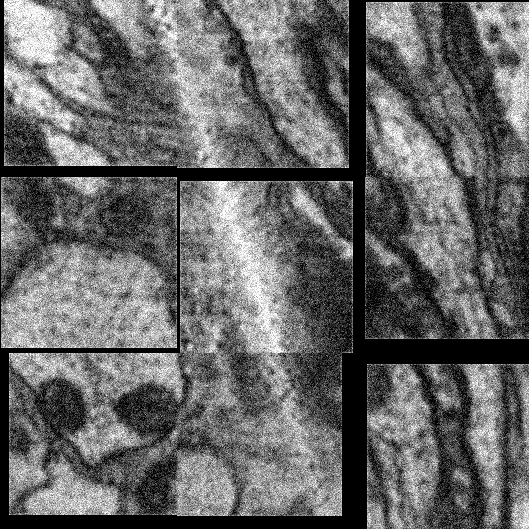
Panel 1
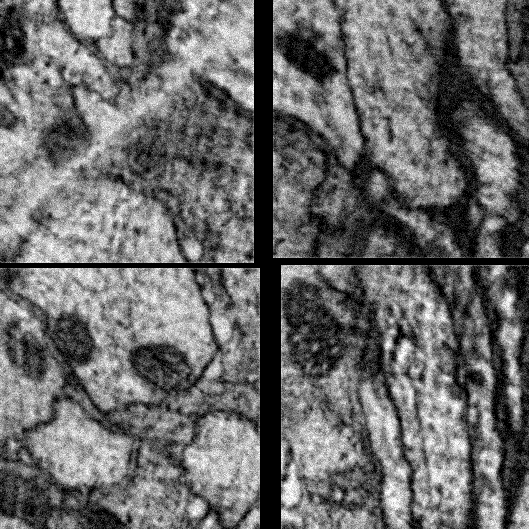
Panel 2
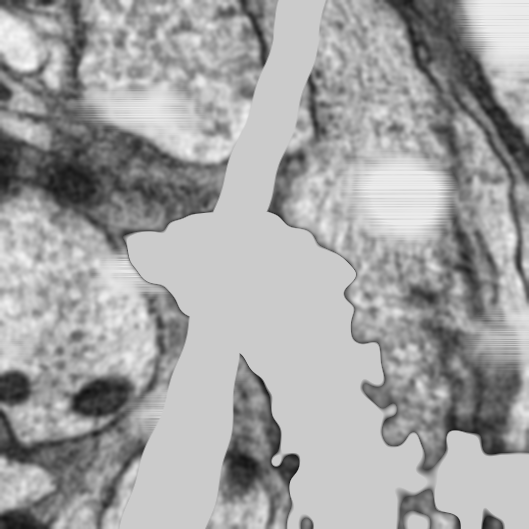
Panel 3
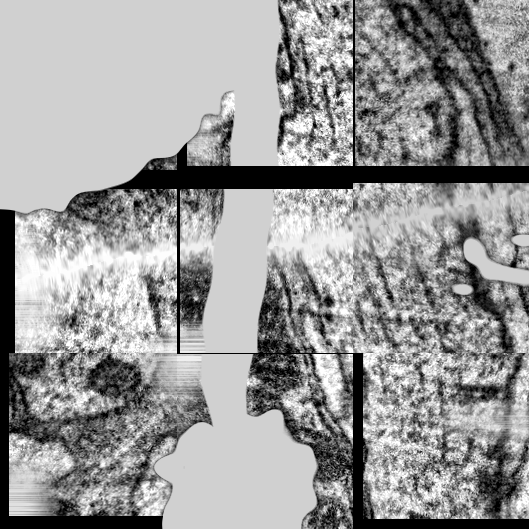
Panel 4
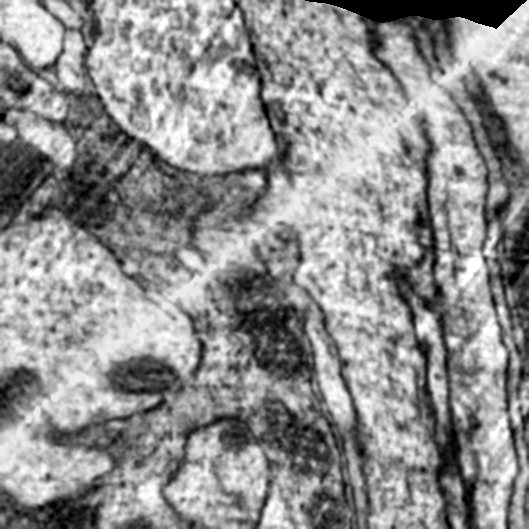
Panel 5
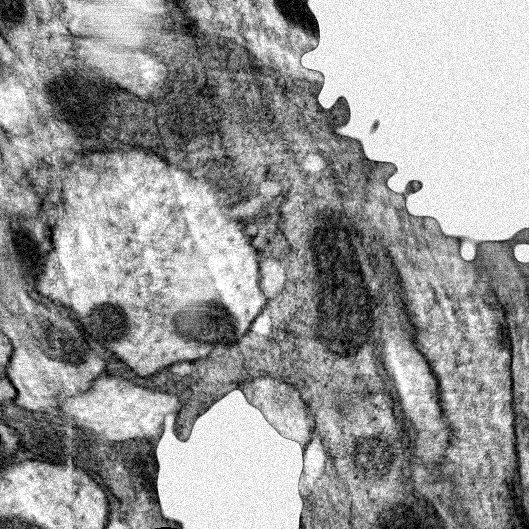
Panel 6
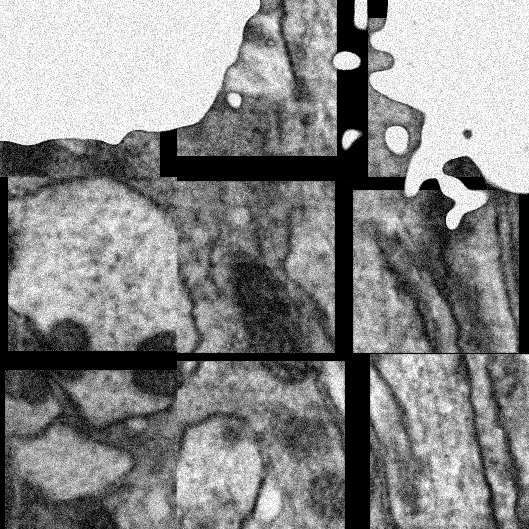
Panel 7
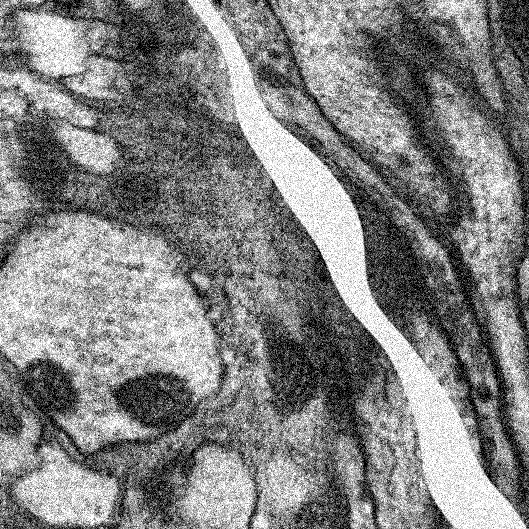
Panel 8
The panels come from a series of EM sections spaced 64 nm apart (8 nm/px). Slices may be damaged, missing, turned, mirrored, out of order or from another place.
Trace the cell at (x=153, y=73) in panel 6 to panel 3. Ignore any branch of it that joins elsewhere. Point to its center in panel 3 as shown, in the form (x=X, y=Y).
(x=32, y=132)

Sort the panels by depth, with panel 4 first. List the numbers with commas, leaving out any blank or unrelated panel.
4, 3, 5, 7, 6, 2, 8, 1

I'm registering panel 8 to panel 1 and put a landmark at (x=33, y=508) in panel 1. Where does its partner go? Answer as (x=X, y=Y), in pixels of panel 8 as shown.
(x=27, y=493)

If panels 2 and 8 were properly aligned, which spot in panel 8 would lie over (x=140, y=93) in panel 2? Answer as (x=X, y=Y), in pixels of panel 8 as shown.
(x=123, y=117)

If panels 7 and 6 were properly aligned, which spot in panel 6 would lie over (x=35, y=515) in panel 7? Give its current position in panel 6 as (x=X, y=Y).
(x=88, y=453)

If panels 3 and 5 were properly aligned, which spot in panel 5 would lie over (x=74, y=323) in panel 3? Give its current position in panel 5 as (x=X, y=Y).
(x=77, y=324)

